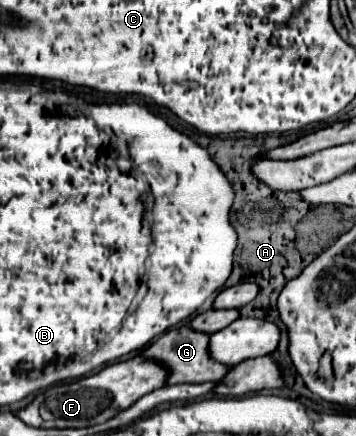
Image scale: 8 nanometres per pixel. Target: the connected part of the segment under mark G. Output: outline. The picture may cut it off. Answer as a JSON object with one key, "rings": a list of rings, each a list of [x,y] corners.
{"rings":[[[178,324],[164,332],[156,342],[152,342],[148,348],[144,348],[140,354],[146,358],[154,358],[162,362],[172,374],[168,378],[168,384],[182,384],[182,382],[218,382],[228,374],[228,366],[216,362],[208,352],[208,334],[198,334],[198,330],[192,330],[190,324]]]}

